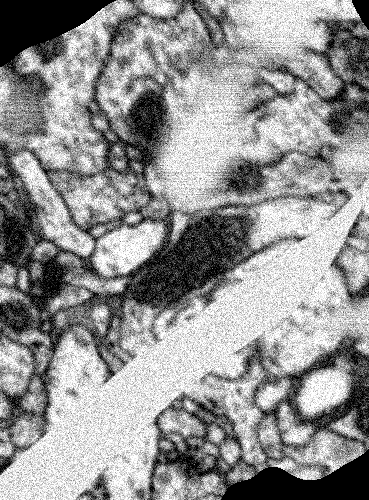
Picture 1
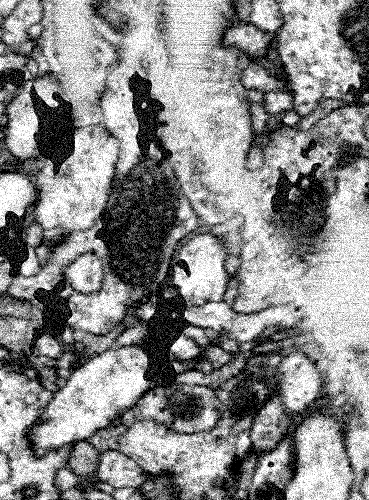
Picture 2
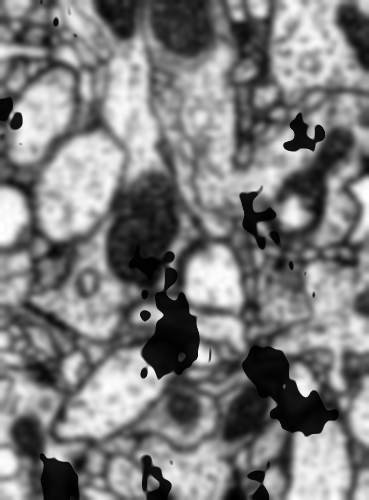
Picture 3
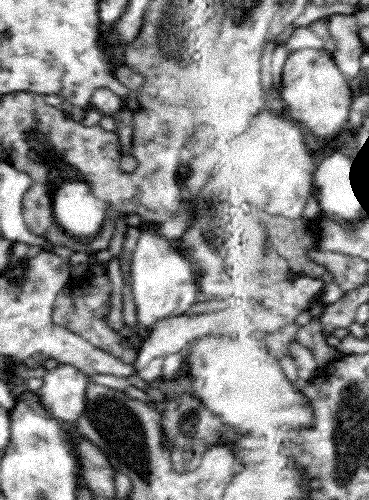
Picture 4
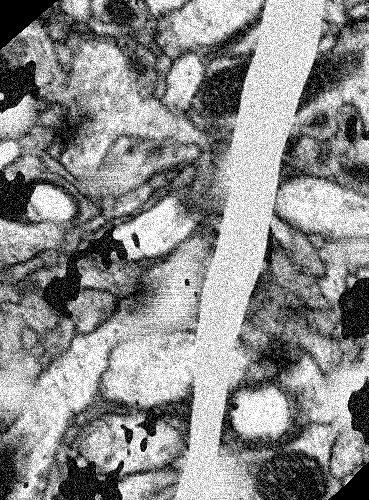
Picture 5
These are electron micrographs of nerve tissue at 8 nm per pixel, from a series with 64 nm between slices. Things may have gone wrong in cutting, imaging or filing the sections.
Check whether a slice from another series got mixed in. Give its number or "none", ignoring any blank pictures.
none

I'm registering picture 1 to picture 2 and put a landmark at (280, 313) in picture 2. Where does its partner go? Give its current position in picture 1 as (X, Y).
(51, 200)

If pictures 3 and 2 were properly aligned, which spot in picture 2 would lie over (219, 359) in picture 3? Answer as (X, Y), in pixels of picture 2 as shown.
(204, 348)

